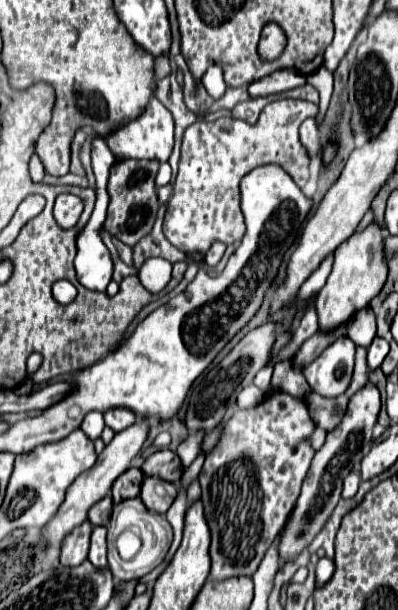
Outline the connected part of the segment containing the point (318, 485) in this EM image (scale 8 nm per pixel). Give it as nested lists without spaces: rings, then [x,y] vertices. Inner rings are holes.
[[[368,382],[364,388],[360,388],[348,400],[348,408],[346,408],[342,422],[332,432],[328,432],[328,438],[326,438],[324,446],[316,452],[316,456],[312,460],[312,468],[302,484],[302,492],[296,502],[294,514],[286,524],[286,530],[284,530],[280,546],[278,546],[280,564],[294,560],[294,556],[298,556],[312,542],[312,538],[322,530],[322,526],[330,518],[332,510],[336,508],[338,500],[342,498],[340,486],[342,486],[344,476],[348,474],[348,470],[352,470],[354,460],[362,460],[362,456],[366,456],[372,446],[372,426],[376,424],[378,412],[380,412],[380,392],[372,382]]]

